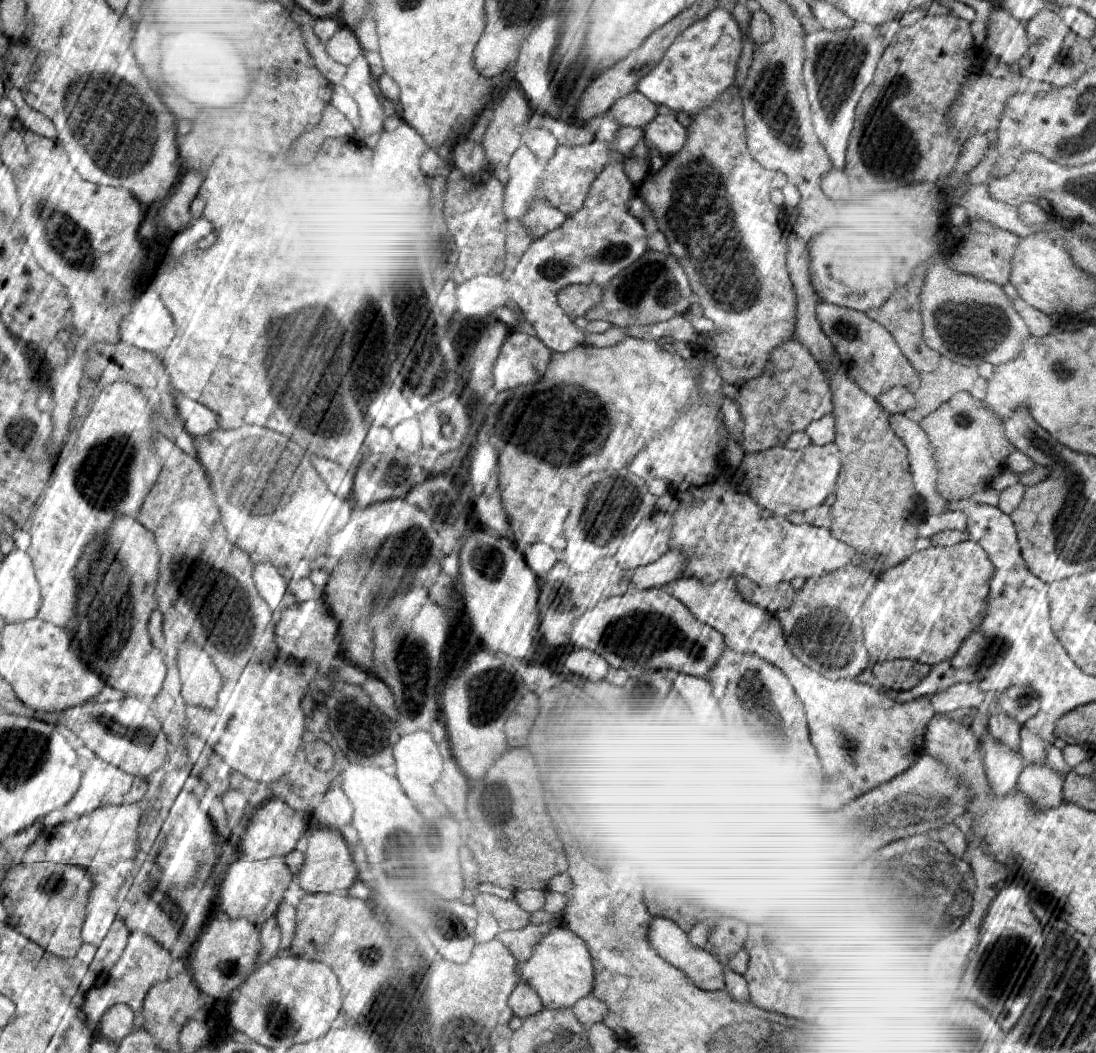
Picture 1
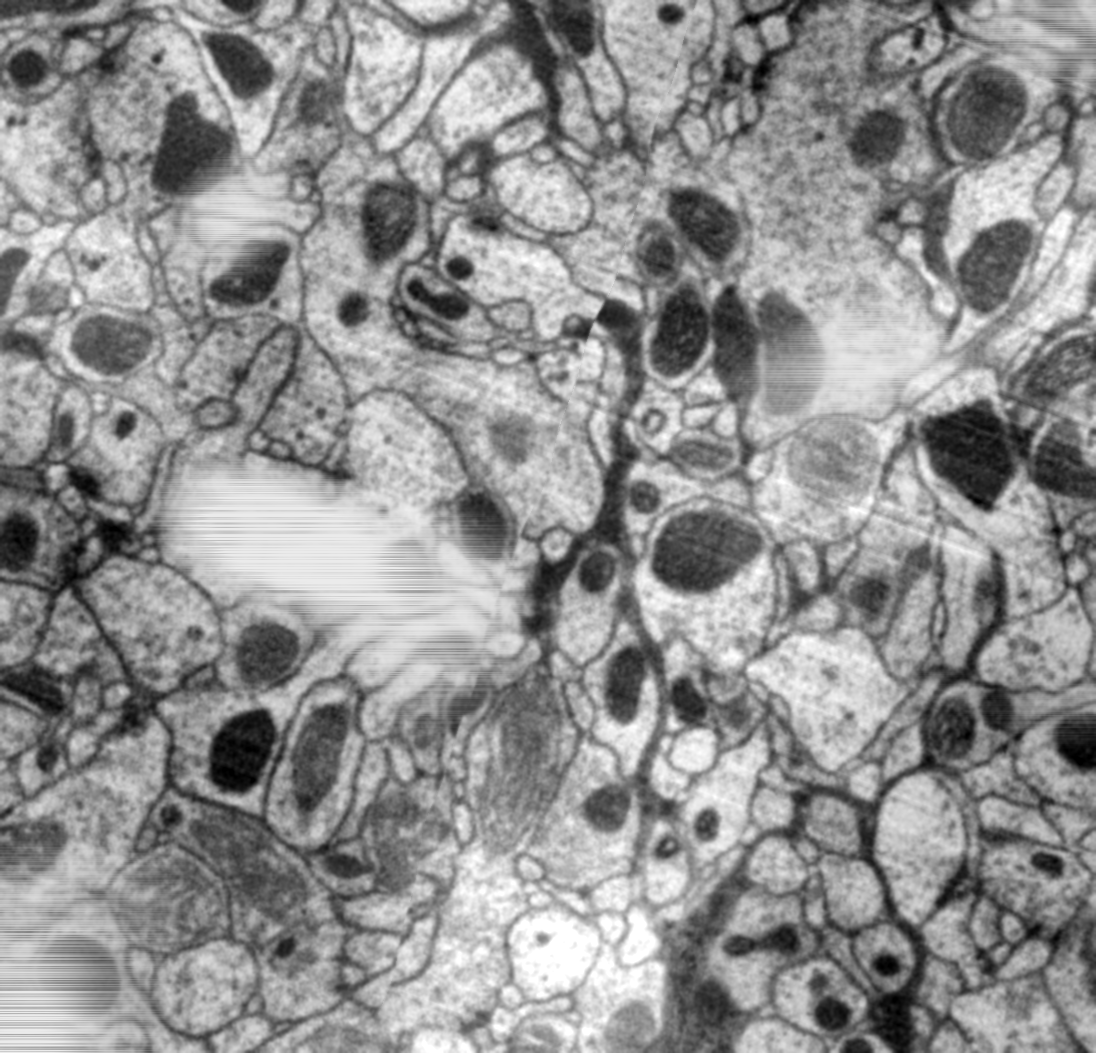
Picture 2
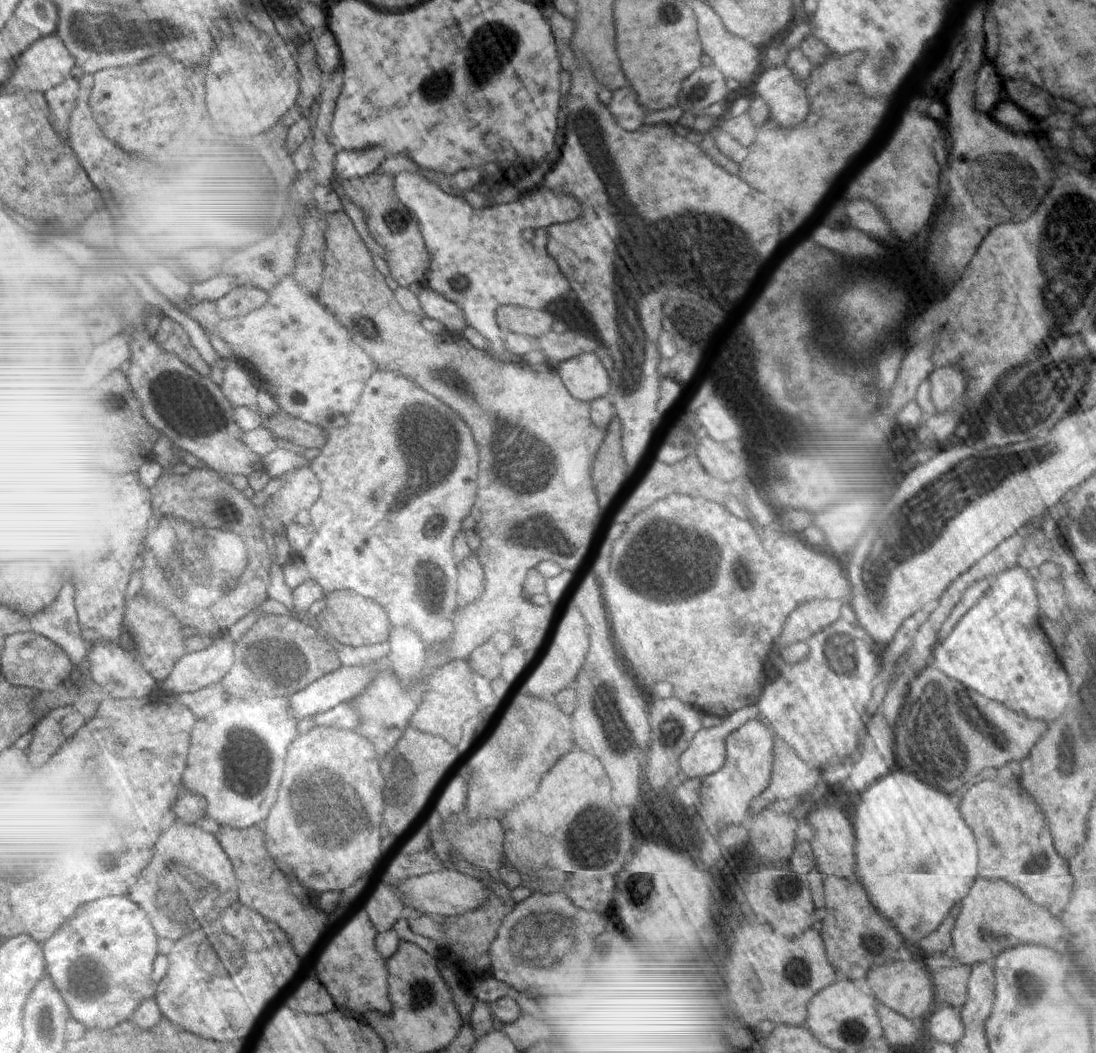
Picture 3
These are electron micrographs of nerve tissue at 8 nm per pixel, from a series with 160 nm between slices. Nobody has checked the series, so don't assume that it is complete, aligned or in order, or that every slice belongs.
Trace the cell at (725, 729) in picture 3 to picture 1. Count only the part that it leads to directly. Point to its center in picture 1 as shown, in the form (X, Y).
(418, 763)

